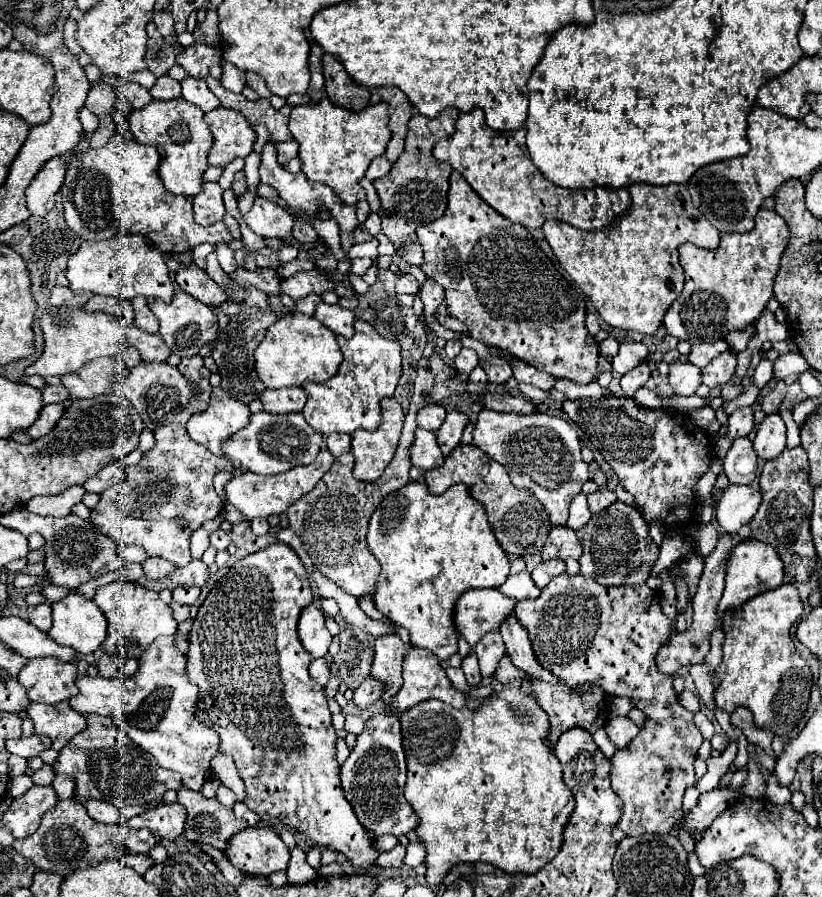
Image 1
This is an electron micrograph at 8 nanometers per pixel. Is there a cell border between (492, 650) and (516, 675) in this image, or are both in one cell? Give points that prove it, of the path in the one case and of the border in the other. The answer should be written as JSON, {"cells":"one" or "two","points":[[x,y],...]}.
{"cells":"two","points":[[494,678],[499,663],[506,654]]}

